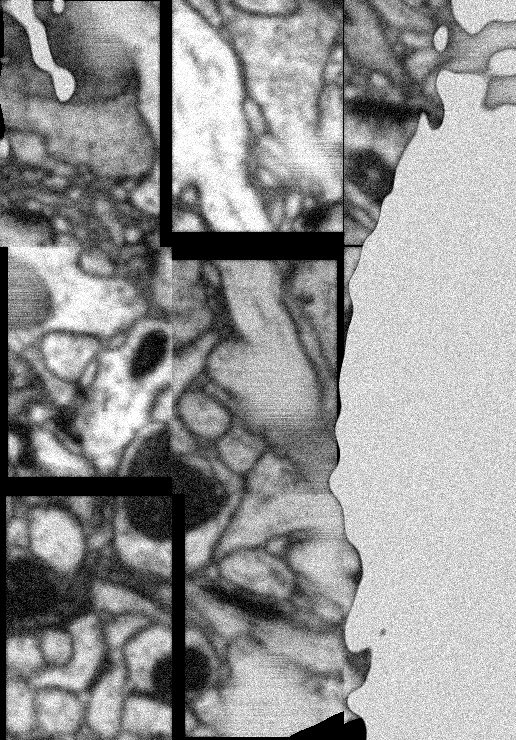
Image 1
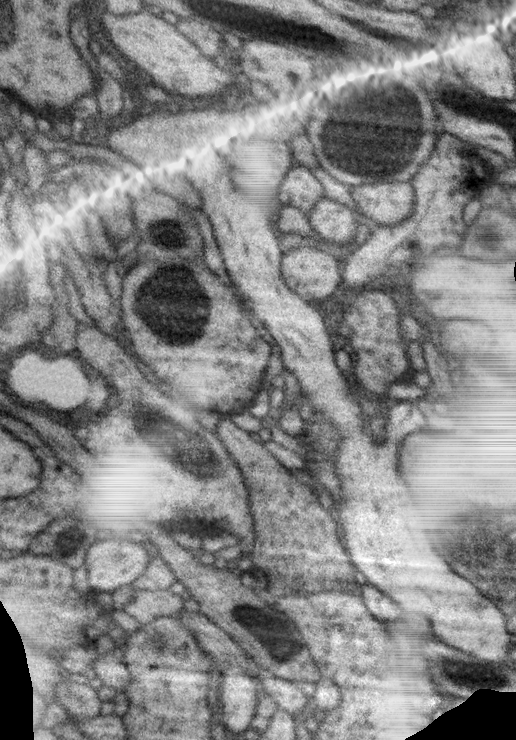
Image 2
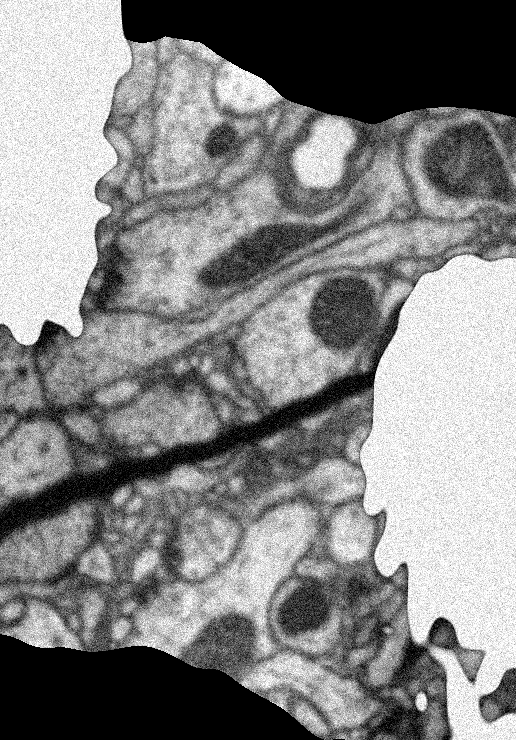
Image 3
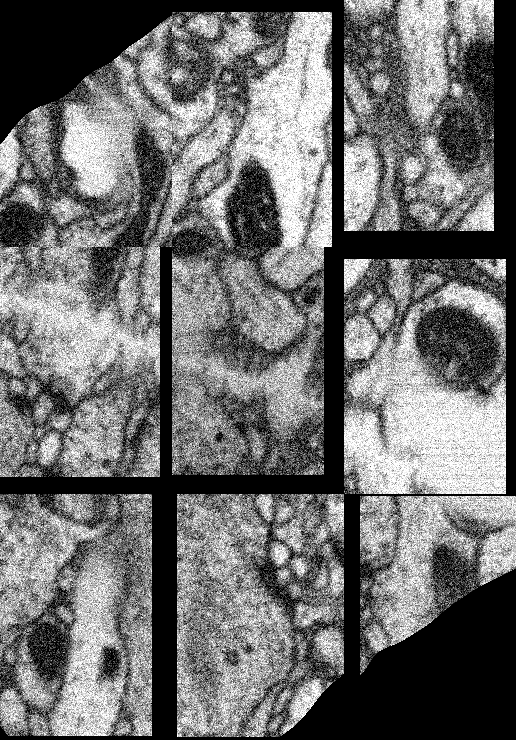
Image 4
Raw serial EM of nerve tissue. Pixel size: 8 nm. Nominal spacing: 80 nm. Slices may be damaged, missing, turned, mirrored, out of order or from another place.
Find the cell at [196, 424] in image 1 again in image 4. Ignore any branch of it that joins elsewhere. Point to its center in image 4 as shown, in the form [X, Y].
[359, 337]

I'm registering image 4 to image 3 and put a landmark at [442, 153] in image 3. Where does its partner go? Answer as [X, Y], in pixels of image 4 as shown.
[168, 74]

